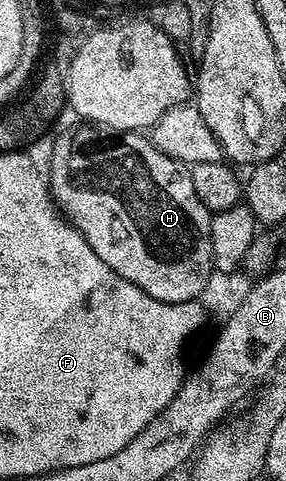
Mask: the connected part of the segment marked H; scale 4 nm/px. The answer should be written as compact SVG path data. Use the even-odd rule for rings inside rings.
M85 128L89 130L77 130L74 134L65 134L57 142L53 150L53 163L47 169L47 185L50 195L55 203L56 209L67 219L70 226L73 226L91 244L95 256L107 264L123 280L131 280L147 296L164 302L191 302L200 299L204 292L204 285L214 272L213 253L211 252L211 215L203 204L199 204L199 196L195 196L195 187L191 185L191 172L186 163L177 161L176 158L159 152L159 148L153 146L152 141L141 132L106 132L101 128Z

